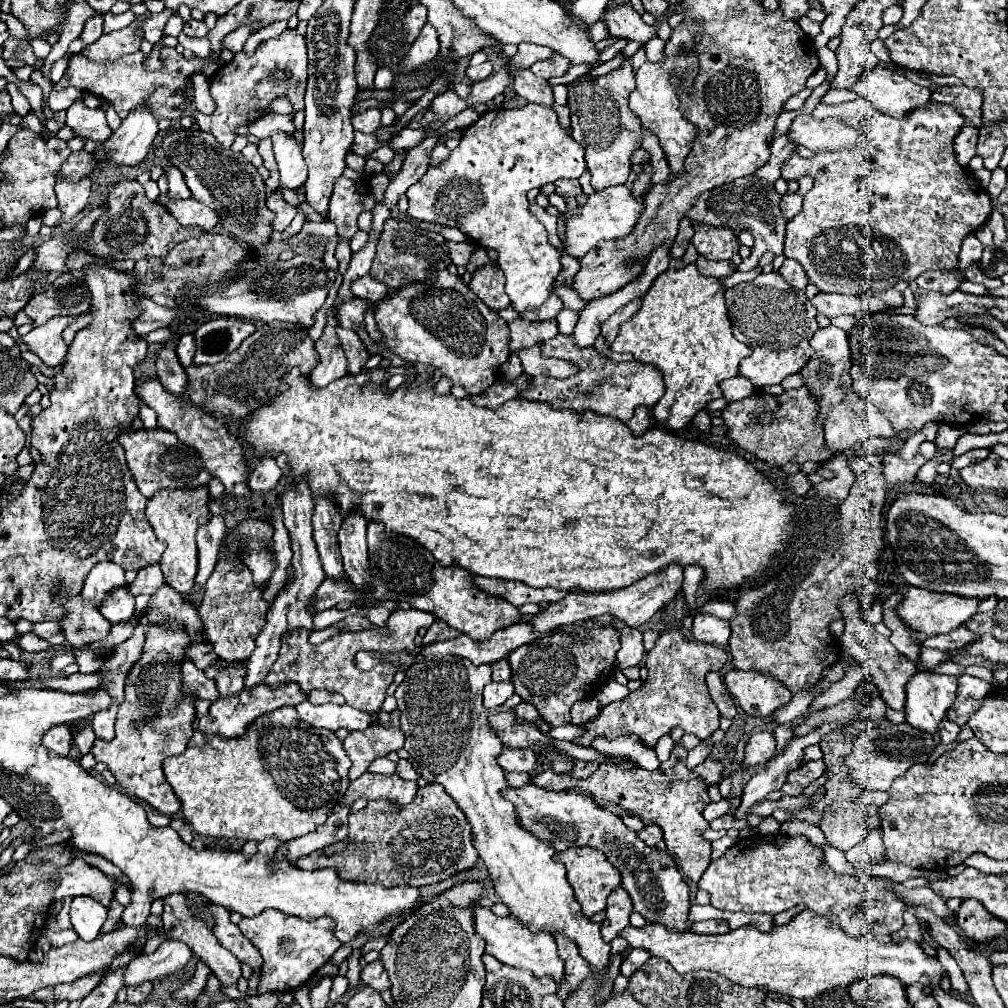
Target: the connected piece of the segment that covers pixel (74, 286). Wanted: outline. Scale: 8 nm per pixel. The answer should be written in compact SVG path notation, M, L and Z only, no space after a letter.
M62 274L58 276L58 284L48 288L46 292L32 296L32 300L24 306L24 312L30 320L40 326L52 316L78 316L90 308L90 290L76 276Z

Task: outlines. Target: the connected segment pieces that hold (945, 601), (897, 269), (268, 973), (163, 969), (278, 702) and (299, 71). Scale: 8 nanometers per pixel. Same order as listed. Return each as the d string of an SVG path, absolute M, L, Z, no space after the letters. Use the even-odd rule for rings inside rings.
M912 586L904 592L904 596L906 596L904 602L896 608L900 620L904 624L908 624L910 628L924 632L928 636L948 634L948 632L956 630L972 614L978 612L978 604L980 604L980 600L974 600L974 598L964 598L964 596L956 596L956 594L938 594L938 592L930 592L930 590L922 590L922 588L912 588Z
M858 98L854 102L846 102L846 104L838 104L838 106L826 106L826 104L818 104L816 110L812 112L814 118L822 120L826 116L834 116L834 118L840 118L844 120L844 124L850 124L852 128L864 132L864 142L860 142L858 146L854 148L848 148L848 150L824 150L824 152L818 152L814 154L812 158L802 158L798 154L798 150L794 148L792 156L784 162L784 168L782 168L782 178L796 178L800 180L802 176L810 174L814 178L814 186L808 194L804 194L804 204L802 204L802 210L788 222L786 226L786 242L784 242L784 256L786 258L794 258L802 264L802 268L806 270L808 278L812 284L818 286L820 292L838 292L838 294L856 294L856 296L862 296L862 294L876 294L876 292L882 292L882 290L888 290L894 286L896 280L916 280L922 272L928 272L928 270L954 270L956 264L958 264L958 252L960 252L960 246L962 246L962 240L976 232L990 216L992 212L992 202L988 198L988 192L978 184L978 180L964 172L964 168L958 164L956 160L956 150L954 150L954 138L958 136L960 128L964 126L964 116L954 108L954 106L948 106L948 104L934 104L934 102L928 102L920 108L914 108L914 112L908 112L910 116L904 116L904 118L892 118L888 114L882 114L878 112L874 106L870 106L866 100Z
M264 910L260 916L242 918L238 922L240 932L260 950L264 964L257 987L260 994L294 990L308 982L308 978L328 962L328 958L338 950L340 940L332 934L332 920L300 920L298 916L284 916L276 910Z
M164 940L156 952L136 956L126 968L126 986L138 986L146 980L154 982L182 970L192 958L192 950L178 940Z
M260 684L256 686L252 692L246 692L242 690L242 696L238 698L232 698L232 700L224 700L224 698L218 698L206 716L198 718L198 726L196 730L202 732L204 736L212 736L212 734L218 734L218 736L224 736L224 738L236 738L236 736L242 736L246 732L246 728L260 716L264 714L270 714L282 706L296 706L300 704L302 700L306 700L304 692L300 692L300 688L296 684L282 684L280 688L272 690L268 688L266 684Z
M288 28L280 36L260 42L260 46L256 48L256 52L252 56L246 56L244 52L236 52L228 64L220 66L220 70L210 78L210 96L216 102L216 110L206 116L196 108L194 100L190 98L188 108L192 112L192 118L196 120L200 130L212 132L222 146L230 148L234 138L238 136L236 130L240 126L248 126L250 122L272 114L272 108L270 108L272 100L288 98L294 108L290 116L304 110L302 98L306 92L306 66L308 66L308 58L306 58L304 36L300 36L296 30ZM276 72L288 72L292 76L282 82L276 82L274 80Z

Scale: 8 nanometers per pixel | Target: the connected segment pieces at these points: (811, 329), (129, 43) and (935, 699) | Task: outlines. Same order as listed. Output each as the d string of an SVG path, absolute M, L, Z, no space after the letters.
M762 272L752 282L728 288L724 298L736 340L752 348L752 354L740 364L740 376L748 378L756 388L780 384L786 376L798 374L814 356L810 340L818 330L816 310L806 294L790 288L778 272Z
M134 20L130 26L100 36L92 46L90 53L84 53L85 57L96 64L100 62L112 62L120 56L128 56L132 52L140 50L142 36L138 32L142 30L142 20Z
M918 672L906 684L906 722L924 732L936 732L956 698L956 678Z

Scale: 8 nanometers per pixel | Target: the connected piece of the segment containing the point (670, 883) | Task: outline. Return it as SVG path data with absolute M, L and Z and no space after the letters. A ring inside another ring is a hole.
M530 782L522 788L506 788L502 794L516 806L524 828L534 836L548 840L558 852L576 846L590 846L604 852L606 858L620 870L622 886L630 894L634 910L640 912L648 922L658 922L672 930L690 930L690 922L686 922L690 910L688 886L674 858L658 848L646 846L618 816L602 810L586 794L548 792Z

